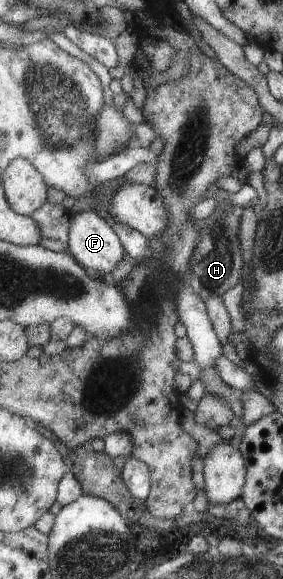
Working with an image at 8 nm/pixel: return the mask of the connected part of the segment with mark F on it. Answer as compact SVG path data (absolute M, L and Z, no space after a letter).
M93 208L82 209L71 218L71 234L69 234L69 252L92 273L108 275L113 272L121 260L125 258L126 248L120 234L107 219Z

